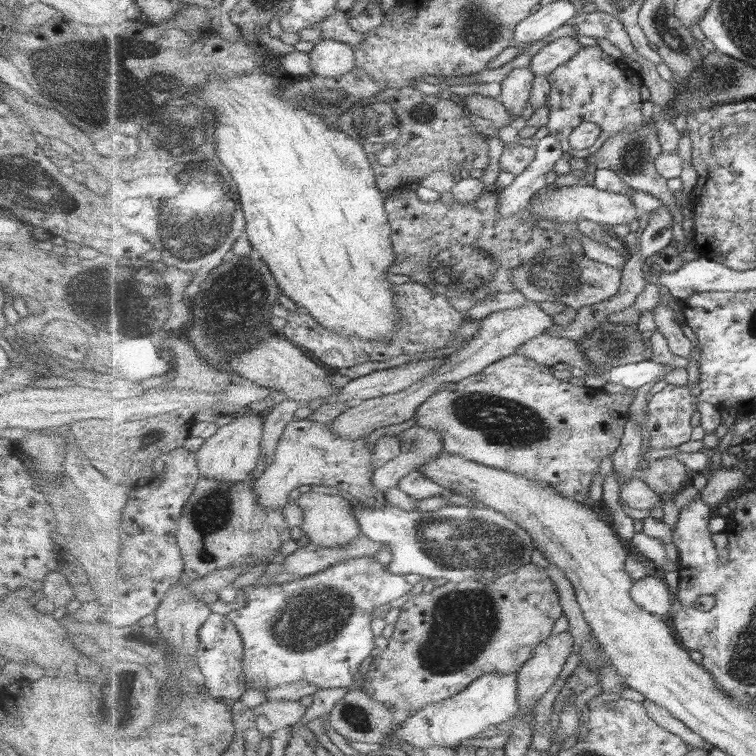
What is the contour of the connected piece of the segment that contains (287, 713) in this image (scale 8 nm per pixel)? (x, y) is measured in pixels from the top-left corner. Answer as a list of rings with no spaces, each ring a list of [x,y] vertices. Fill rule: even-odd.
[[[265,701],[254,708],[257,716],[256,728],[262,736],[270,736],[281,728],[296,725],[305,716],[305,706],[300,701]]]

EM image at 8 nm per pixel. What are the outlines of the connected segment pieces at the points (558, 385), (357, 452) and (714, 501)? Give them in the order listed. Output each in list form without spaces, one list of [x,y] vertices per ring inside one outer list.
[[[515,353],[489,366],[484,372],[471,376],[461,383],[457,383],[457,388],[452,392],[451,390],[443,390],[437,395],[431,396],[431,399],[428,399],[421,408],[418,409],[415,422],[417,422],[416,424],[420,429],[437,430],[443,438],[444,450],[447,453],[465,456],[467,460],[473,460],[473,462],[479,462],[479,464],[485,464],[485,466],[491,466],[491,468],[515,472],[515,474],[519,474],[519,476],[527,476],[527,478],[537,480],[537,482],[547,482],[547,486],[557,488],[557,492],[561,492],[564,498],[579,501],[595,510],[599,510],[601,503],[591,502],[590,500],[592,482],[599,468],[601,468],[601,462],[603,462],[607,456],[613,456],[621,447],[624,429],[630,420],[629,416],[631,416],[631,404],[633,404],[635,398],[637,398],[637,394],[635,394],[634,389],[630,389],[624,394],[607,394],[603,389],[575,387],[574,384],[569,382],[561,382],[559,378],[555,378],[555,376],[551,374],[549,366],[538,364],[535,360],[523,356],[523,354]]]
[[[295,419],[285,428],[277,449],[275,450],[275,461],[265,466],[262,475],[255,480],[255,493],[260,496],[260,504],[266,510],[277,510],[282,504],[287,504],[289,492],[293,492],[299,486],[308,484],[315,488],[328,486],[337,490],[345,490],[357,501],[362,501],[364,506],[374,509],[382,509],[386,505],[384,494],[373,487],[371,476],[373,470],[374,448],[369,446],[367,440],[342,440],[339,434],[334,432],[331,423],[313,420]]]
[[[718,466],[707,480],[707,484],[700,494],[704,502],[709,506],[721,506],[728,500],[729,494],[745,486],[747,477],[740,467]]]

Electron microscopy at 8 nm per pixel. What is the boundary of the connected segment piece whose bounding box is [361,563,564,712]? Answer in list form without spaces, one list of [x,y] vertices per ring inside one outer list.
[[[532,563],[501,577],[447,582],[445,586],[434,587],[430,593],[420,592],[409,598],[399,610],[387,648],[375,654],[369,670],[363,675],[361,689],[385,706],[407,712],[417,712],[427,705],[459,695],[486,674],[519,672],[533,657],[536,647],[551,636],[555,622],[564,616],[556,581],[545,568]]]

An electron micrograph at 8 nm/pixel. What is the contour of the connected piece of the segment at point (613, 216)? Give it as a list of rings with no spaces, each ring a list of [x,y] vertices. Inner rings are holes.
[[[587,185],[555,188],[555,190],[545,188],[531,198],[528,206],[533,215],[544,220],[557,219],[557,222],[563,220],[576,223],[587,219],[597,222],[599,225],[617,226],[617,224],[631,224],[639,215],[637,206],[633,204],[629,195],[607,192]]]

